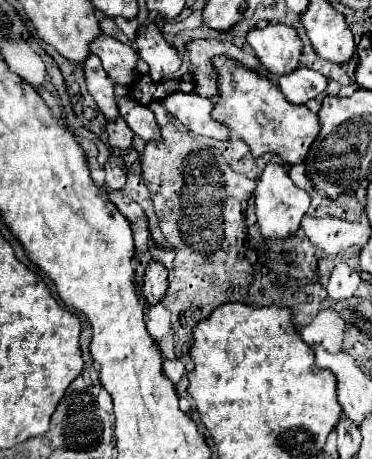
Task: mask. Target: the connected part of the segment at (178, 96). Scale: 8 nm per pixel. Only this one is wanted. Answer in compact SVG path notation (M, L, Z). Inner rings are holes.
M187 79L187 93L171 93L171 97L165 97L161 103L163 107L189 131L213 139L229 139L229 129L215 121L209 113L213 109L211 99L199 97L193 91L193 83Z

